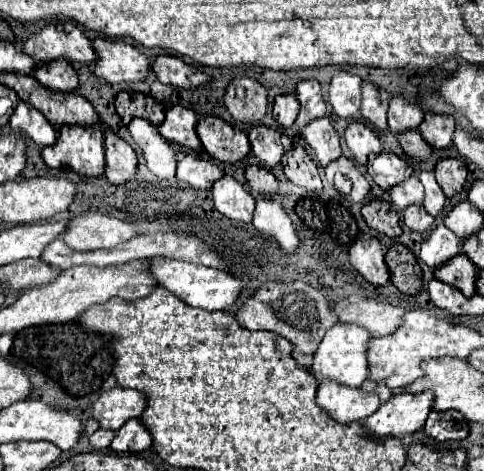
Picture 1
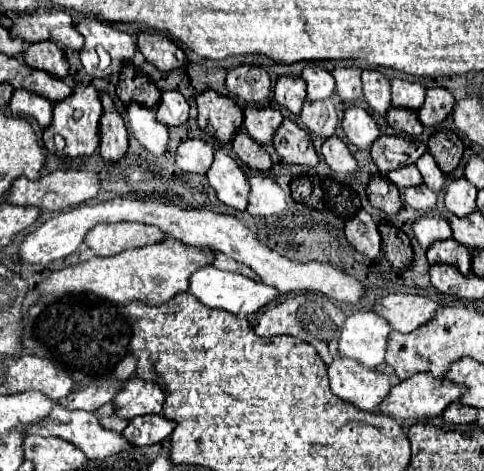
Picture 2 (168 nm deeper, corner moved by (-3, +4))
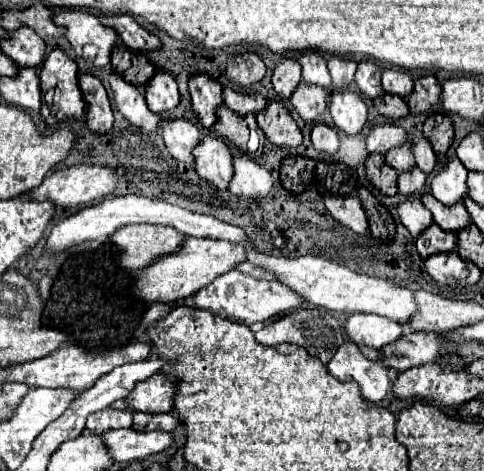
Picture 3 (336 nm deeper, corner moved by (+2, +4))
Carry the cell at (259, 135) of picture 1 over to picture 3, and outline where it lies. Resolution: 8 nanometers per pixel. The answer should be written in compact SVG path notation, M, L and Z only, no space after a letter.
M224 88L224 106L234 110L238 116L248 116L248 114L258 114L266 108L268 100L260 94L242 94L234 92L232 88Z

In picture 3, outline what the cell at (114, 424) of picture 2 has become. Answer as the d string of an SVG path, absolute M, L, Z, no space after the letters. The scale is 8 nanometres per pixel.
M112 408L90 414L86 422L86 428L92 434L100 434L102 430L112 430L112 428L130 428L130 426L132 426L132 412L112 410Z

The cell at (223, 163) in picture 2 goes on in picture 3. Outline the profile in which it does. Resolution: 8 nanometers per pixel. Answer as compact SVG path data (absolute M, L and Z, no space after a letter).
M204 136L198 150L194 150L194 156L198 176L212 182L218 190L228 190L230 178L234 174L232 154L228 146L220 138Z

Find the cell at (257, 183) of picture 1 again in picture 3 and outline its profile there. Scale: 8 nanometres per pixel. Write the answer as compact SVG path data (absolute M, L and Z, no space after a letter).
M222 106L218 110L218 122L214 124L214 130L218 134L222 134L230 144L240 148L240 152L248 154L248 148L246 148L248 134L250 134L250 124L248 122L256 122L256 118L254 116L238 118L238 114L234 114L232 110L226 110L226 106Z

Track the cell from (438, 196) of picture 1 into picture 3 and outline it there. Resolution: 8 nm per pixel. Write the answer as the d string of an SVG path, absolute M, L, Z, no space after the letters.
M420 138L414 144L414 156L416 156L416 166L424 172L424 174L432 174L434 166L436 166L436 156L434 150L430 146L430 142L426 138Z

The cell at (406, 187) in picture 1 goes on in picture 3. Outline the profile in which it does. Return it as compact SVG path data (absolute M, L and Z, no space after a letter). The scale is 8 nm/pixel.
M402 144L386 154L386 164L394 168L398 174L408 172L414 168L414 154L412 154L412 144Z

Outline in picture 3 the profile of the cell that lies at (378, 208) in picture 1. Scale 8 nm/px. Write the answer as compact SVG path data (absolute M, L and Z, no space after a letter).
M370 154L366 160L366 176L374 188L378 188L386 196L394 196L396 190L396 178L398 174L386 166L386 160L382 154Z

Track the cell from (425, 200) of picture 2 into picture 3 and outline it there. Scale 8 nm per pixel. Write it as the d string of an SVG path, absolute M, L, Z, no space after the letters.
M414 166L414 170L408 170L406 174L398 176L398 192L402 196L420 196L426 186L426 174Z

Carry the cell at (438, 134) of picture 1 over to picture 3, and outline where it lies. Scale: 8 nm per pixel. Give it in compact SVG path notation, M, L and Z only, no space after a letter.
M428 74L428 76L418 78L416 80L416 86L414 86L414 92L408 98L410 112L414 116L424 114L424 112L430 112L440 102L440 94L442 94L442 86L436 80L436 76Z

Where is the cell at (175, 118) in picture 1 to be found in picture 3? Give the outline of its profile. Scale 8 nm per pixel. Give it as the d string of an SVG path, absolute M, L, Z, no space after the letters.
M158 70L146 86L146 102L154 114L166 114L174 110L180 104L176 80L168 72Z

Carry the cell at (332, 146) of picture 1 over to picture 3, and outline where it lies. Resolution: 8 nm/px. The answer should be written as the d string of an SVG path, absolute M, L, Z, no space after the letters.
M304 82L294 90L290 98L298 116L306 122L318 122L326 112L326 90L320 86L306 86Z

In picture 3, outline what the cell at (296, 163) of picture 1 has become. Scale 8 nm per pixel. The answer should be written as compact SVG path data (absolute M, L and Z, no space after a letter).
M270 102L256 120L266 138L278 148L290 150L302 146L302 132L282 102Z

